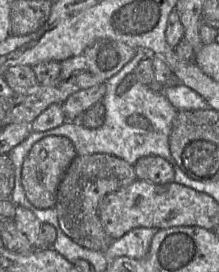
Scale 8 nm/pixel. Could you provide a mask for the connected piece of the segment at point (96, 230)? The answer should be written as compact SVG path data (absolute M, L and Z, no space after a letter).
M105 153L76 155L57 191L55 209L63 232L83 247L105 252L114 239L103 226L99 205L106 195L130 185L136 179L134 166L121 158Z

